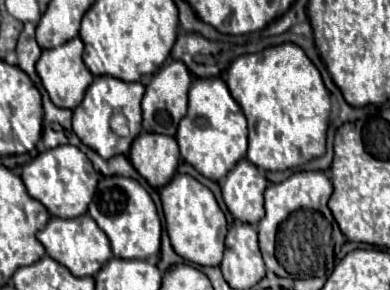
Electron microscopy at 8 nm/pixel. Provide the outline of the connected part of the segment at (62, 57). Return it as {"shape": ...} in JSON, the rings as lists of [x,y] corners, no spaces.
{"shape":[[[73,38],[73,40],[61,44],[57,48],[43,50],[43,54],[37,62],[37,74],[41,78],[41,84],[47,90],[51,102],[59,108],[73,110],[83,100],[87,86],[93,82],[93,74],[87,70],[81,56],[83,56],[83,42],[79,38]]]}

